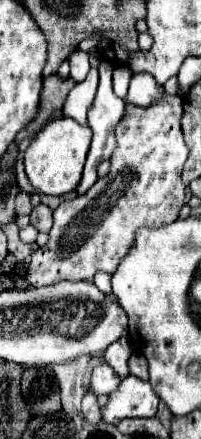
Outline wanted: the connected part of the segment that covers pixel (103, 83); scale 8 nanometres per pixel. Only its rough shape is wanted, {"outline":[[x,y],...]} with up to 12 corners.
{"outline":[[102,59],[88,125],[94,131],[78,195],[116,149],[126,101],[114,95],[114,64]]}

